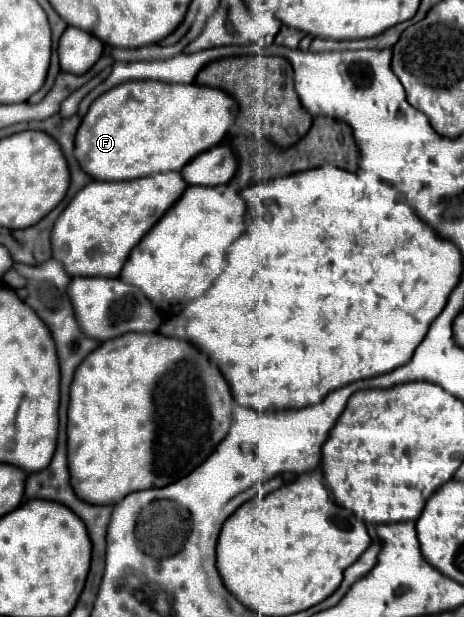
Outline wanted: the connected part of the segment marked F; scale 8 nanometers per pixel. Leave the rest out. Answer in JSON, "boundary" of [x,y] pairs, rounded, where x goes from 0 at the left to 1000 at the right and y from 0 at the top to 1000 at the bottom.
{"boundary":[[[274,131],[222,151],[179,190],[166,212],[166,258],[183,280],[213,293],[274,293],[347,277],[386,277],[407,258],[481,229],[511,190],[511,164],[476,147],[425,135],[347,135],[347,131]]]}

